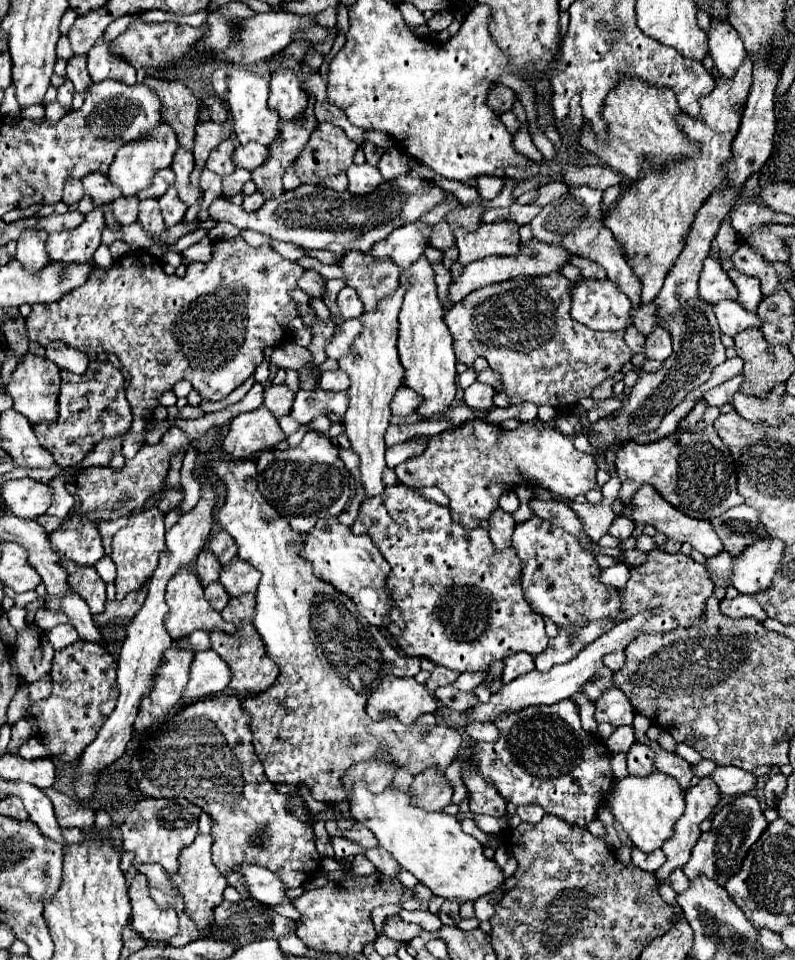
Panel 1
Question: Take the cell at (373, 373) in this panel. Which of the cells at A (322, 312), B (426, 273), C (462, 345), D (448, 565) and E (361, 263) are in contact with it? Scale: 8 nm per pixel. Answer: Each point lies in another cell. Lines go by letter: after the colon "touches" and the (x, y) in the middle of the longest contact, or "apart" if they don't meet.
A: apart
B: touches (398, 328)
C: apart
D: touches (376, 495)
E: touches (381, 300)

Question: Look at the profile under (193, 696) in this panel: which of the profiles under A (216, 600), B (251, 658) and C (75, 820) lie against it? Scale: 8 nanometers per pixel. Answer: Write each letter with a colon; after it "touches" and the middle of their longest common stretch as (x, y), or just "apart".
A: apart
B: touches (225, 663)
C: apart

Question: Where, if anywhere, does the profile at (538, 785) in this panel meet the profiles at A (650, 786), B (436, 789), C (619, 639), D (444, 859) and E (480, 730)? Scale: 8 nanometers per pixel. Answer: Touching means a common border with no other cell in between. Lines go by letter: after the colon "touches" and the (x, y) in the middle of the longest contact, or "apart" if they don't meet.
A: touches (609, 791)
B: apart
C: touches (530, 706)
D: apart
E: touches (489, 740)

